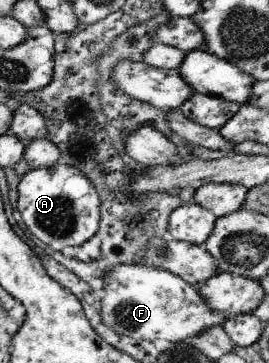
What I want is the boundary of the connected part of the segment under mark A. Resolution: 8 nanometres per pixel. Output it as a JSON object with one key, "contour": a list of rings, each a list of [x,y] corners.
{"contour":[[[62,163],[31,170],[21,177],[18,210],[31,234],[49,245],[55,252],[63,253],[66,248],[85,244],[100,227],[100,198],[96,188],[77,168]]]}

